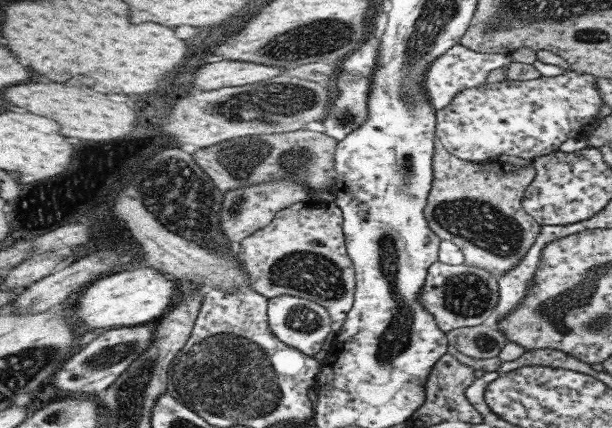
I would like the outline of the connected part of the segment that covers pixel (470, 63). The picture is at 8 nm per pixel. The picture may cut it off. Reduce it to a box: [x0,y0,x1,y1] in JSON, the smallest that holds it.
[423,43,512,109]

